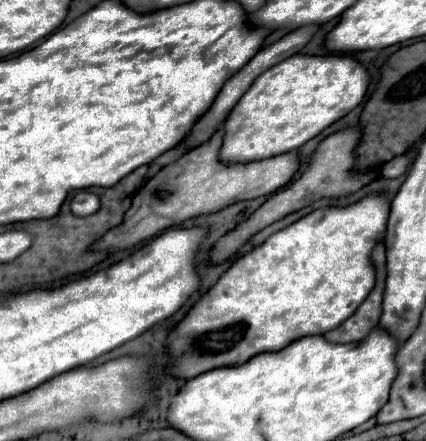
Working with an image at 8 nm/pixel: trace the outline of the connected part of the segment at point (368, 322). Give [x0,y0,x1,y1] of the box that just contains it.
[324,245,386,343]

